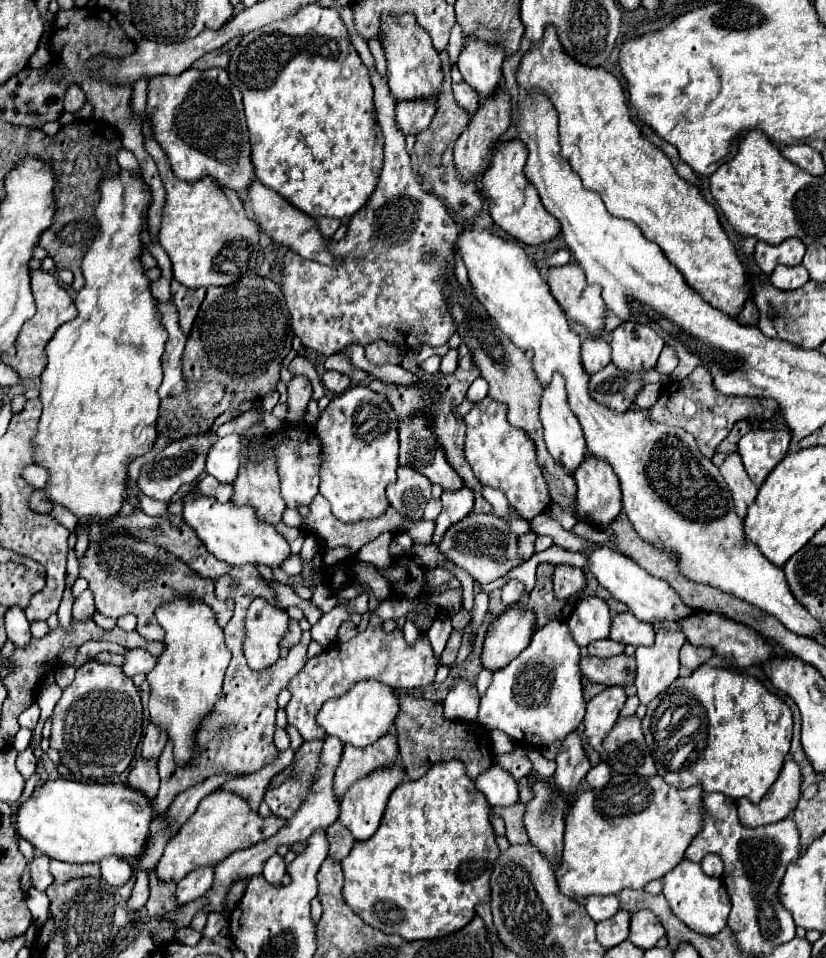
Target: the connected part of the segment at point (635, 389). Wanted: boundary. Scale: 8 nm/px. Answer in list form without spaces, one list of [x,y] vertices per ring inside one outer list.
[[[608,364],[598,374],[590,376],[590,396],[614,412],[626,412],[644,386],[642,380],[644,374],[628,374],[614,364]]]

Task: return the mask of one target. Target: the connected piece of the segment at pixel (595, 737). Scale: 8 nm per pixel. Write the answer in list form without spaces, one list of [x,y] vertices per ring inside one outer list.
[[[610,686],[588,702],[586,718],[584,718],[584,736],[602,758],[606,758],[606,750],[602,742],[608,736],[608,732],[614,728],[626,698],[628,696],[622,686]]]

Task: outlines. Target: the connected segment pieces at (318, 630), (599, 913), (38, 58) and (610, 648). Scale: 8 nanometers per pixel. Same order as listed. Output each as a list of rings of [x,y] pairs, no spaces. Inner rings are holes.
[[[338,604],[334,610],[324,614],[318,624],[312,626],[312,630],[310,630],[312,638],[326,648],[326,646],[330,646],[336,640],[336,634],[338,634],[338,628],[340,628],[342,622],[352,620],[352,622],[358,625],[361,620],[360,616],[358,612],[350,612],[346,604]]]
[[[594,896],[586,898],[586,912],[594,922],[602,922],[612,918],[620,910],[620,902],[616,896]]]
[[[40,46],[40,48],[34,52],[34,56],[30,58],[30,68],[42,68],[42,66],[46,66],[50,60],[52,60],[52,52],[50,52],[46,46]]]
[[[610,638],[606,640],[598,640],[598,642],[592,642],[588,646],[588,652],[590,656],[598,656],[598,658],[610,658],[610,656],[618,656],[624,652],[624,644],[622,642],[614,642]]]

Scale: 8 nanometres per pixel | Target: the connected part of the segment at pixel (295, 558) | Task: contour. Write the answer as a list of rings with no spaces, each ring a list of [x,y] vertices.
[[[299,554],[291,555],[288,560],[285,560],[280,568],[288,575],[295,576],[301,573],[303,565]]]

